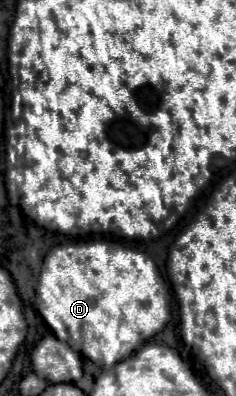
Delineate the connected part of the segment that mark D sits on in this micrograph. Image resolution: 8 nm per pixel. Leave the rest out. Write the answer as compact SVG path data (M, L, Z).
M80 240L80 242L56 245L52 247L52 249L48 251L48 255L44 257L44 263L42 263L42 271L40 271L36 289L36 309L40 311L40 315L44 317L44 321L48 323L48 327L54 331L54 335L56 335L60 341L66 341L74 351L82 353L82 355L88 357L92 363L96 363L96 365L100 365L100 367L104 367L104 369L112 369L118 361L126 359L134 349L138 349L138 347L144 345L150 337L154 337L156 333L160 333L160 331L164 329L164 325L166 325L168 319L170 319L170 295L168 295L168 287L166 287L164 279L160 277L160 273L158 273L158 269L156 269L156 263L154 263L145 252L125 247L112 241L92 240L89 243L89 241Z

